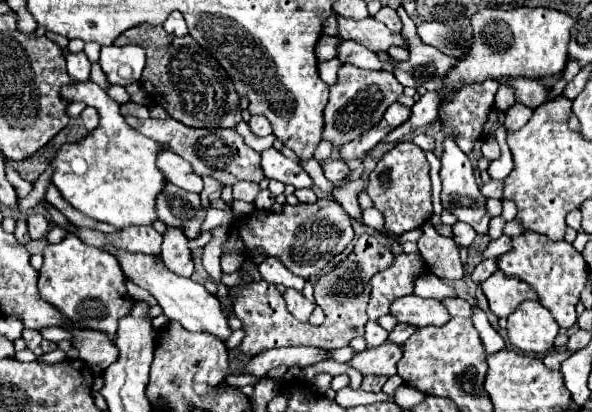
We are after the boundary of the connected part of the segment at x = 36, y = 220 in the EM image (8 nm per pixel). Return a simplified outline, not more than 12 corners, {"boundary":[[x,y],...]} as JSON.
{"boundary":[[41,214],[27,218],[31,240],[47,234],[49,224]]}

